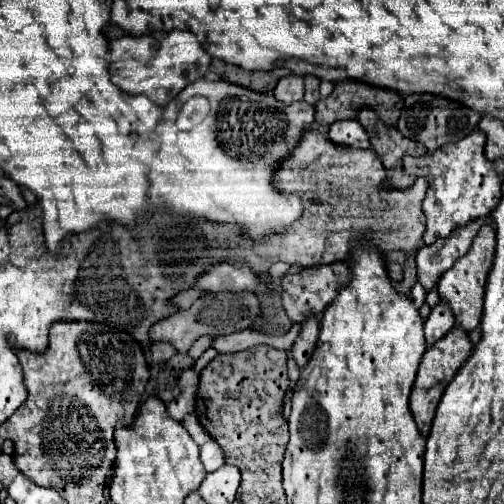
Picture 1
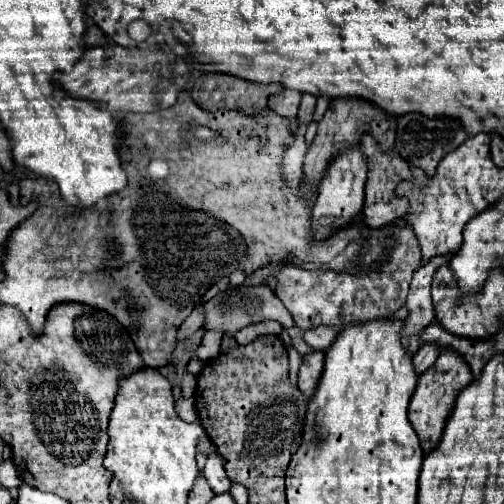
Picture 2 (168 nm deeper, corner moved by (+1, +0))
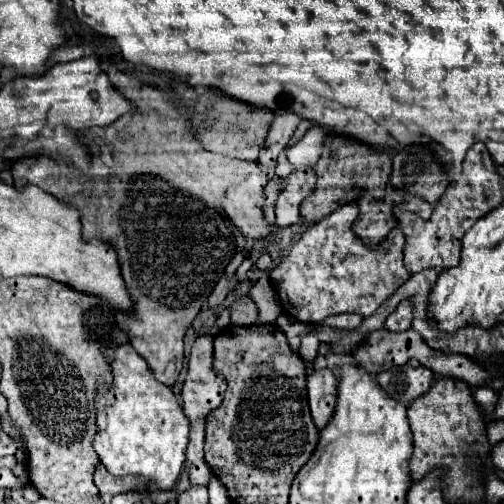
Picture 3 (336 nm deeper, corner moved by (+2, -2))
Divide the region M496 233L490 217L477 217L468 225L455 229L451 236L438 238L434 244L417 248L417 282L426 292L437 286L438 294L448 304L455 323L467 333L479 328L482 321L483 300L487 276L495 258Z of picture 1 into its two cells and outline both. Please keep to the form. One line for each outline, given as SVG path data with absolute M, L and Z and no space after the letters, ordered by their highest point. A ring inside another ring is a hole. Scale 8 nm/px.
M477 217L468 225L455 229L451 236L438 238L434 244L417 248L417 282L426 292L430 292L444 272L450 269L458 258L462 258L471 249L471 243L478 235L482 225L491 224L490 217Z
M494 224L482 225L478 235L471 243L471 249L462 258L458 258L454 265L444 272L437 285L437 292L444 303L448 304L455 323L467 333L479 328L482 321L483 300L486 293L487 276L495 258L496 253L496 233Z

